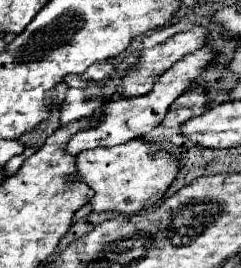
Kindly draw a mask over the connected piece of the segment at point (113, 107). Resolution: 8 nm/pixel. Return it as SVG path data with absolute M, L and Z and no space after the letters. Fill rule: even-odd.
M207 47L197 49L195 53L189 53L187 57L183 57L181 61L177 61L169 71L161 73L153 85L153 91L149 91L147 95L139 95L133 99L115 99L115 101L105 101L95 113L95 127L89 127L85 131L79 131L71 137L71 141L65 147L65 153L69 155L77 155L85 149L95 149L95 147L113 147L119 143L127 143L135 137L141 137L145 133L149 133L153 127L157 127L169 105L189 89L189 83L201 73L201 69L205 65L209 65L213 61L213 51Z

